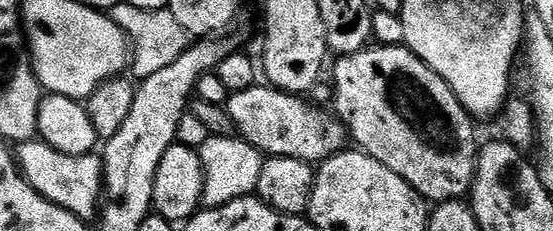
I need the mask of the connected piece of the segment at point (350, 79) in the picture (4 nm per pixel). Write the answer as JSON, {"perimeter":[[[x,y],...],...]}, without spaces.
{"perimeter":[[[372,45],[353,55],[341,55],[335,62],[330,67],[330,103],[336,106],[334,114],[348,130],[351,142],[374,161],[386,165],[386,169],[398,173],[424,200],[436,205],[463,200],[476,178],[478,142],[472,128],[474,120],[454,97],[450,85],[403,45]]]}

